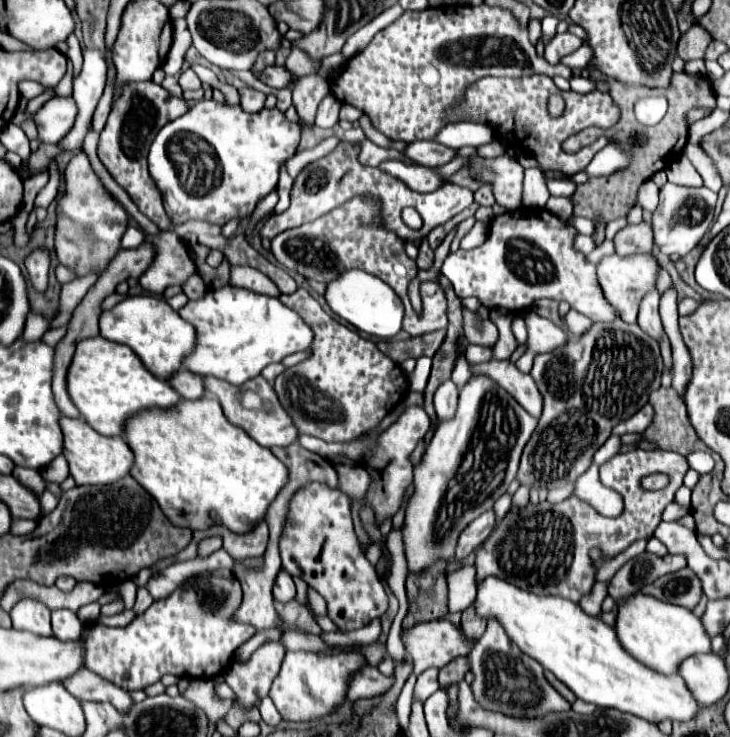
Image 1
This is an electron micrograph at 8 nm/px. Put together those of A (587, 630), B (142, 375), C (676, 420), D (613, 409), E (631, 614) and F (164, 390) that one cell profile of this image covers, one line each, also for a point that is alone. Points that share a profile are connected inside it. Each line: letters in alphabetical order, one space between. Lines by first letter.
A
B F
C
D
E

